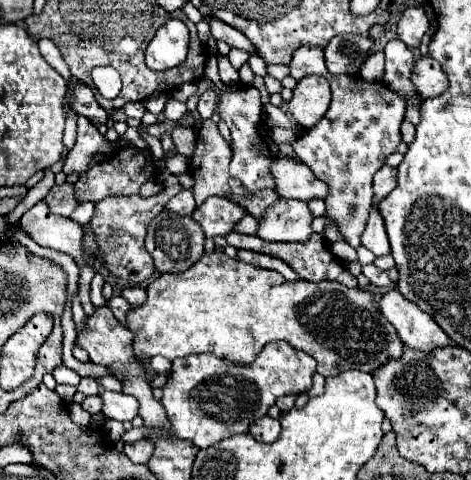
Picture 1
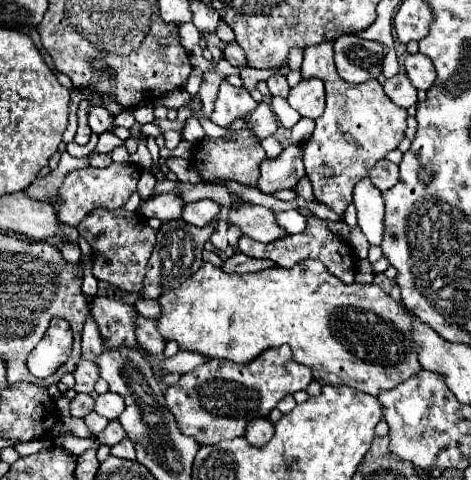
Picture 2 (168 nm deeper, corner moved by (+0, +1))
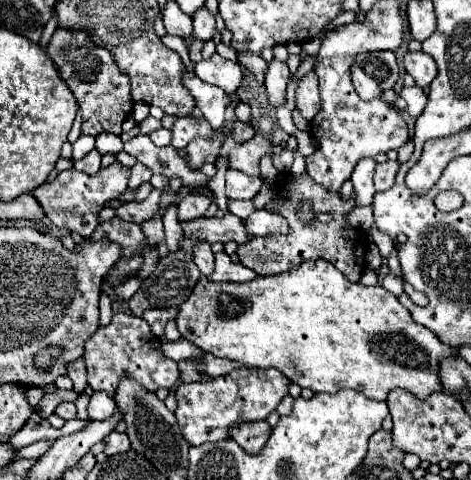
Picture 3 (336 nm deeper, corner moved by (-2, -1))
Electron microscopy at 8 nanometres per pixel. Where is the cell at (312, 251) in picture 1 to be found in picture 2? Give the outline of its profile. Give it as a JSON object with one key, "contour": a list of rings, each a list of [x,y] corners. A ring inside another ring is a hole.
{"contour":[[[309,217],[309,219],[307,219],[307,229],[305,229],[303,233],[299,233],[299,235],[289,235],[289,237],[285,237],[285,239],[279,239],[279,241],[273,241],[273,243],[267,243],[267,245],[261,245],[261,243],[249,239],[249,237],[241,237],[239,243],[237,243],[237,247],[239,247],[241,253],[245,253],[245,255],[249,255],[249,257],[271,259],[271,261],[275,261],[279,267],[285,267],[285,269],[289,269],[289,267],[305,261],[305,259],[319,259],[319,261],[327,267],[327,271],[329,271],[331,275],[339,277],[345,285],[351,285],[351,283],[355,281],[355,261],[357,261],[357,259],[355,259],[353,247],[347,245],[347,243],[343,243],[337,235],[333,235],[333,233],[327,229],[325,221],[319,219],[319,217]]]}

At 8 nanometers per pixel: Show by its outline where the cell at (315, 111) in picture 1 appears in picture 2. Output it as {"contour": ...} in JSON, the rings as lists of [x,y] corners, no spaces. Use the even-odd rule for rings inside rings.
{"contour":[[[303,79],[289,93],[289,103],[309,119],[317,119],[325,111],[325,89],[321,79]]]}

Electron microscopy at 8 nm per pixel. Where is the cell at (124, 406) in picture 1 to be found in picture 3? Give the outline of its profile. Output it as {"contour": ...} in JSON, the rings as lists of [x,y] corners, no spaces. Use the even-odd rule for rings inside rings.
{"contour":[[[93,393],[87,405],[89,419],[105,419],[115,413],[115,401],[107,393]]]}

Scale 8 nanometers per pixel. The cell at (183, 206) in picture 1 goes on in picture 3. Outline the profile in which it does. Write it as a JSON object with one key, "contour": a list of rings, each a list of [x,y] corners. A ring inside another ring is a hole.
{"contour":[[[153,189],[145,201],[131,201],[131,203],[119,205],[115,209],[115,217],[123,219],[123,221],[133,221],[133,223],[147,221],[149,217],[153,217],[153,213],[157,213],[159,197],[161,197],[161,191]]]}

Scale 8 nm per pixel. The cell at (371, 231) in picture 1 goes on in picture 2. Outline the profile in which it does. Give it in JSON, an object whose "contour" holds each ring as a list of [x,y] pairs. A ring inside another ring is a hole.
{"contour":[[[363,179],[363,183],[357,183],[355,187],[353,203],[357,207],[359,227],[365,233],[369,245],[381,245],[385,231],[385,203],[381,191],[373,187],[369,179]]]}

